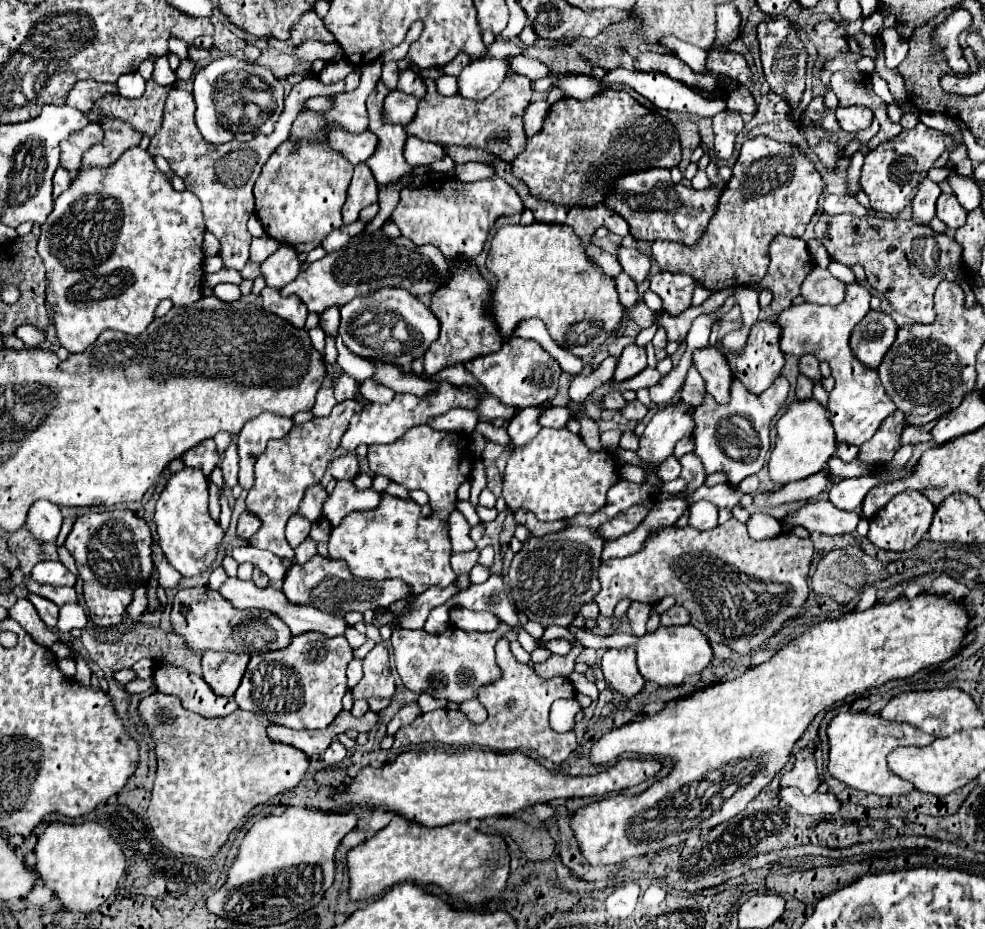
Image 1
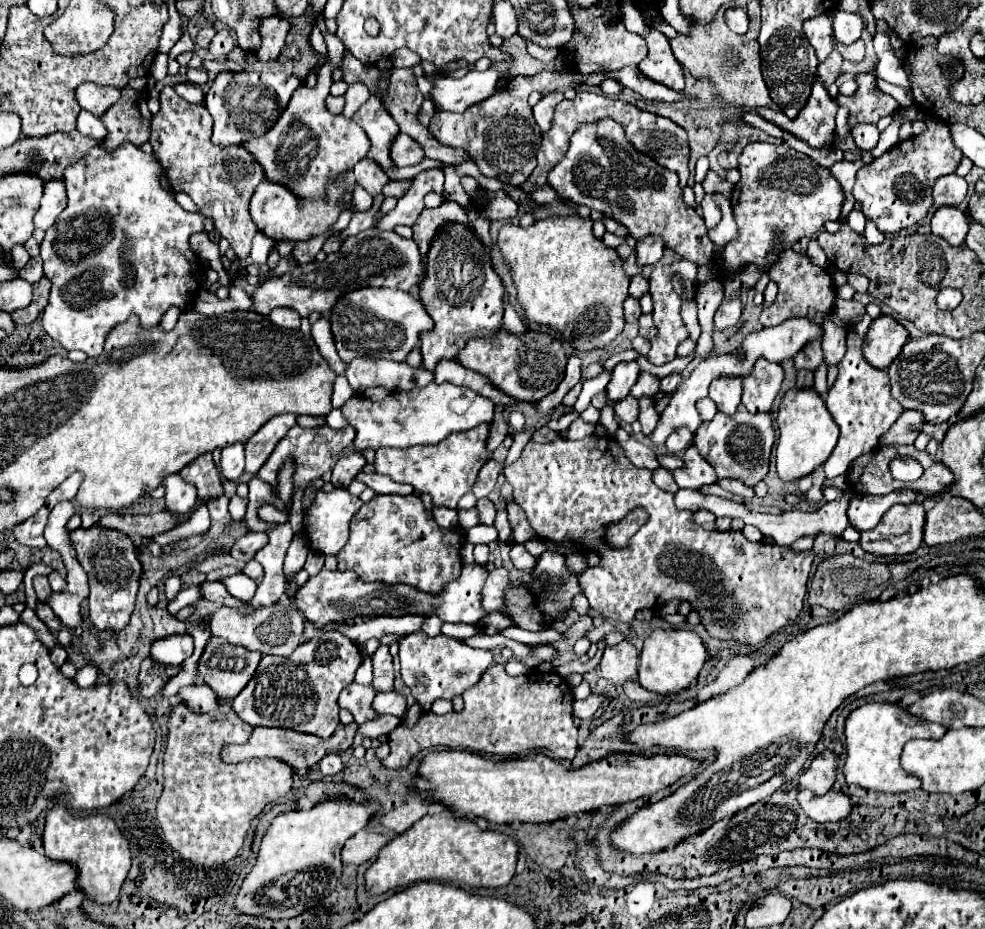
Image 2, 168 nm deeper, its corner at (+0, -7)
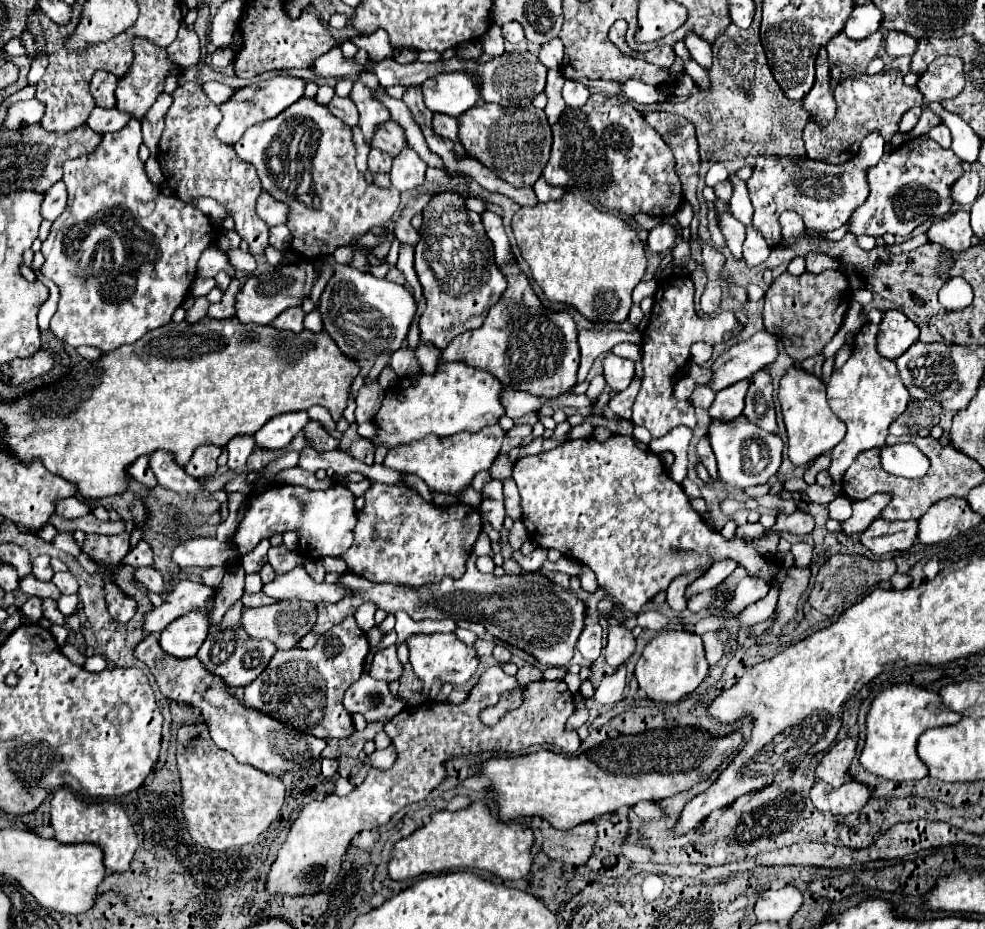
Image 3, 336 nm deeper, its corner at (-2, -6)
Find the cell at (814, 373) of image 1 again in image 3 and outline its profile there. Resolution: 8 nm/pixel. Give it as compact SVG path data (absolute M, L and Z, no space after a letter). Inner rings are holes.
M826 270L820 274L804 272L800 276L782 272L766 292L764 300L764 328L782 338L784 348L794 362L802 362L820 354L838 332L848 310L848 302L852 300L852 290L846 274L840 270Z

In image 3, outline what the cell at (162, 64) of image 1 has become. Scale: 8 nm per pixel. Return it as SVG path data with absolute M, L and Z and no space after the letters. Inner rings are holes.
M204 82L204 84L202 84L202 90L204 90L204 94L206 94L214 104L226 102L226 100L232 96L232 92L234 92L234 88L224 86L224 84L220 84L220 82Z

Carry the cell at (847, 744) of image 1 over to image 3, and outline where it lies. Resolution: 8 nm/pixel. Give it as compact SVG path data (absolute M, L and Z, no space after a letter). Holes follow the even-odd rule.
M896 684L880 692L868 710L866 716L866 744L858 758L860 766L884 780L908 782L922 780L928 776L924 762L916 754L918 736L928 728L942 728L948 724L956 724L962 716L950 712L942 706L938 692L918 688L912 684Z

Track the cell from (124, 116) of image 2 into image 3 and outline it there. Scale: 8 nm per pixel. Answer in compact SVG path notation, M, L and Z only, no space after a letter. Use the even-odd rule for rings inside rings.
M136 38L134 40L132 68L126 74L126 78L122 78L118 82L118 88L116 88L116 108L126 110L136 120L142 120L146 116L146 112L150 110L150 106L156 102L156 96L164 90L164 78L172 68L178 68L182 72L180 66L176 66L168 60L164 48L158 48L158 46L154 46L152 42L148 42L144 38Z

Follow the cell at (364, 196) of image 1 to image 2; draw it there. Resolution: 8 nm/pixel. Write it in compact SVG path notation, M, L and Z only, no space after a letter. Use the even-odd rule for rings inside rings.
M364 157L362 161L358 161L352 169L356 183L360 183L372 197L378 195L382 191L382 187L388 183L388 175L386 171L372 159Z

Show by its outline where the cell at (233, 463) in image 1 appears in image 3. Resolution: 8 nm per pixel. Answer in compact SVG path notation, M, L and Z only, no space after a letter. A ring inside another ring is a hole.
M234 436L226 448L228 448L228 466L232 470L240 472L246 466L248 456L254 450L254 438L252 436Z

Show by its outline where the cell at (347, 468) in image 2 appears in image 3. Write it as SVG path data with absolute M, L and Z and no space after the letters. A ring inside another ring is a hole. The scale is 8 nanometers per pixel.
M358 438L350 446L350 456L366 464L374 464L374 446L366 438Z

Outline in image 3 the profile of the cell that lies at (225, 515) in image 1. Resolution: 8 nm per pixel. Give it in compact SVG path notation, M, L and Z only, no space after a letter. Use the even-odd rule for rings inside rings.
M200 446L194 450L194 454L192 454L188 466L184 466L184 470L198 480L210 478L216 472L216 460L218 460L220 452L222 452L222 448L218 448L218 446Z

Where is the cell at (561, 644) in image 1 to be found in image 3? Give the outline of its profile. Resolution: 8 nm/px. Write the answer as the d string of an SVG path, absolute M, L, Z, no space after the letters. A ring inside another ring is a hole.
M586 624L576 643L576 648L584 658L594 662L602 652L602 628L600 628L600 624Z

